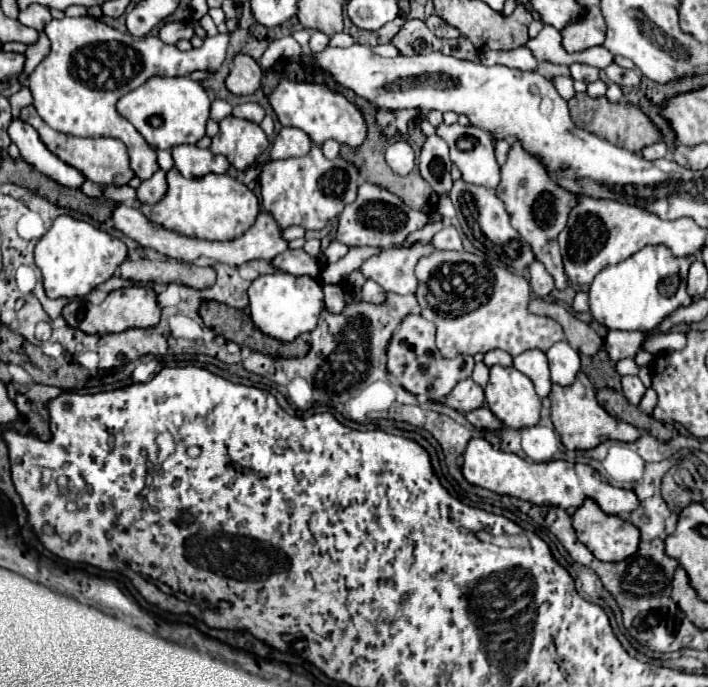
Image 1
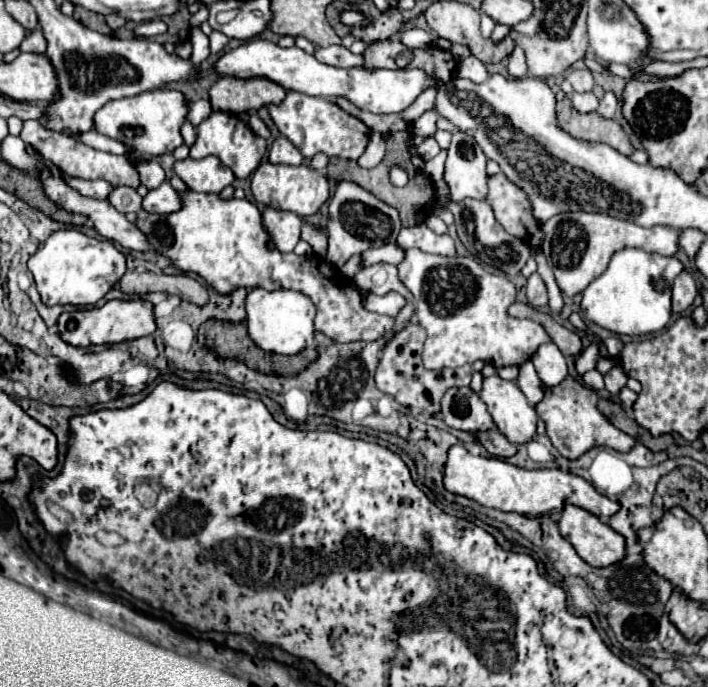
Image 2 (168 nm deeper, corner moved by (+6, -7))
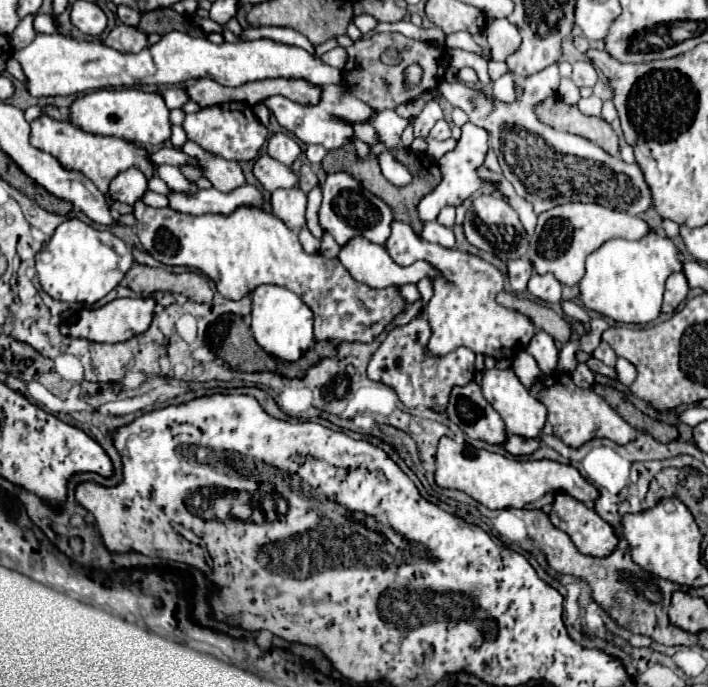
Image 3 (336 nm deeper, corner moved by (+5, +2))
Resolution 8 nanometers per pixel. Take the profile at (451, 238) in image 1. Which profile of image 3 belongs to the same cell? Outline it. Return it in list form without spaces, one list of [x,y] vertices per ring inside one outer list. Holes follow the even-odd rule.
[[[438,222],[424,224],[424,230],[422,230],[420,236],[422,236],[422,240],[440,244],[444,248],[452,248],[454,246],[454,232],[452,232],[452,228],[446,228],[446,226],[438,224]]]

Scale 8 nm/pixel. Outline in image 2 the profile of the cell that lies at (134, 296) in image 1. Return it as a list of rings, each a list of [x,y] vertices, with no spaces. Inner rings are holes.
[[[129,299],[129,301],[107,301],[103,307],[93,307],[93,309],[79,309],[73,313],[63,313],[57,321],[61,339],[77,345],[77,347],[87,347],[87,345],[103,345],[103,343],[123,343],[131,339],[139,339],[145,335],[151,335],[155,331],[155,321],[153,321],[153,305],[143,299]]]

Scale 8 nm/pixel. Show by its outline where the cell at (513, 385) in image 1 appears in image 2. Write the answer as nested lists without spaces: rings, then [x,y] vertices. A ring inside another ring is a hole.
[[[491,375],[483,379],[479,397],[485,401],[497,429],[507,437],[509,443],[519,445],[533,439],[537,429],[537,413],[517,383]]]

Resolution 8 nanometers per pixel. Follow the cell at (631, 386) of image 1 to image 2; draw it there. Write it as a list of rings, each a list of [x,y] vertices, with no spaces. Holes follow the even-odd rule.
[[[613,367],[609,373],[605,373],[605,389],[611,395],[619,395],[619,391],[627,385],[627,375],[621,367]]]

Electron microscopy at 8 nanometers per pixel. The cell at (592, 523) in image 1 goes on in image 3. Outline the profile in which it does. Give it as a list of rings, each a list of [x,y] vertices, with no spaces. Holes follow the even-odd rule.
[[[556,494],[550,522],[566,532],[580,554],[608,556],[614,552],[618,538],[606,520],[602,520],[592,508],[566,494]]]

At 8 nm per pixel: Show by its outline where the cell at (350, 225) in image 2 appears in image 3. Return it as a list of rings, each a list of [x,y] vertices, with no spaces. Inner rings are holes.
[[[348,172],[328,174],[322,192],[324,198],[318,212],[320,226],[322,230],[330,232],[338,244],[358,234],[366,236],[368,240],[374,240],[376,244],[386,242],[386,236],[390,236],[390,222],[392,222],[392,212],[388,204],[378,200],[378,196],[374,196],[372,192],[366,192],[366,188],[362,188],[362,184],[358,184],[358,180],[354,180]]]

